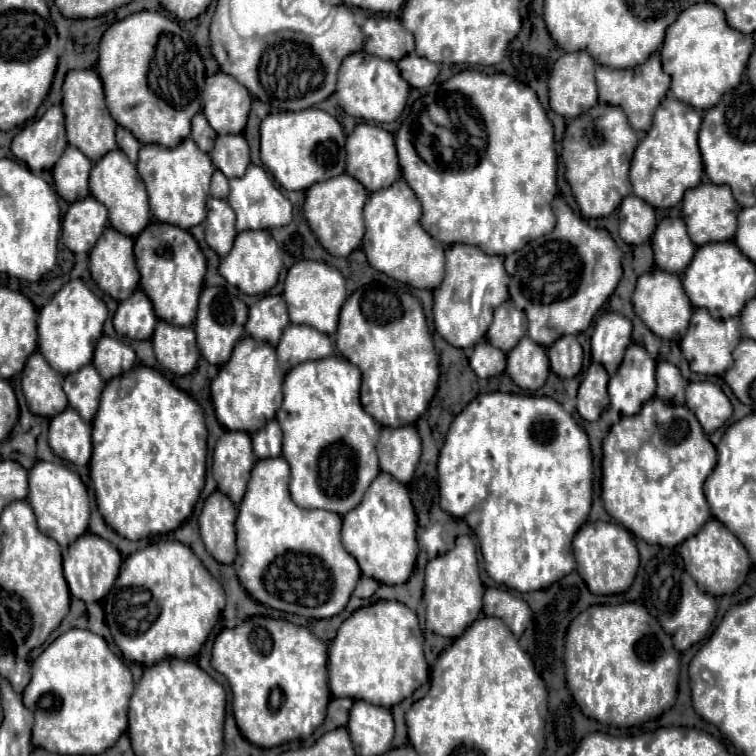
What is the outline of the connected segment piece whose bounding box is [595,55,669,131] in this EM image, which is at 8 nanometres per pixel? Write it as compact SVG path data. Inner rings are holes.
M651 55L643 65L637 65L635 69L625 69L625 71L597 65L595 79L597 79L597 89L599 89L599 103L619 105L625 111L635 131L647 131L651 127L653 113L669 89L669 77L661 69L659 55Z

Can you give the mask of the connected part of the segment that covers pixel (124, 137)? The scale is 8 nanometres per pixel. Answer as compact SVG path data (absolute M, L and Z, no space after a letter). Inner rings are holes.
M117 127L117 145L119 145L119 149L121 149L133 163L137 161L137 153L139 153L141 143L133 137L133 133L131 133L129 129Z

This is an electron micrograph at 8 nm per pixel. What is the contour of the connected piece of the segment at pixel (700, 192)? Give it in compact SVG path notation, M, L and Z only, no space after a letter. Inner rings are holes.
M701 183L693 189L689 189L683 197L683 221L687 225L689 237L695 245L705 245L707 241L731 241L737 229L737 213L733 213L737 207L731 189L727 185L715 185L715 183Z

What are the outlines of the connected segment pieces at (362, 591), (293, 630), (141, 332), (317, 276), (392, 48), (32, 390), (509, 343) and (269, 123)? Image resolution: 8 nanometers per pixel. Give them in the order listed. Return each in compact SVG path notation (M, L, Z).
M361 577L359 579L359 585L355 587L355 595L357 597L363 597L363 599L367 599L367 597L371 597L375 591L377 591L377 587L379 587L379 581L375 581L375 579L371 579L371 577Z
M251 617L235 629L223 629L215 637L211 667L227 677L233 693L233 713L243 737L261 747L271 749L295 739L309 737L325 717L331 691L327 685L327 647L307 627L293 625L285 619Z
M137 289L127 301L121 301L115 315L113 325L117 335L125 335L129 339L151 339L151 333L157 325L157 315L151 309L149 297Z
M297 261L287 277L285 277L285 289L283 289L283 299L287 303L289 309L289 319L295 325L311 325L313 329L333 335L339 323L339 311L341 305L347 299L347 291L345 291L345 277L341 275L341 271L337 271L335 267L323 263L323 261Z
M369 17L361 29L365 33L363 49L371 55L399 61L415 49L414 37L407 39L407 31L399 19Z
M35 351L23 369L23 395L29 411L41 417L55 417L67 407L67 395L63 393L63 375L55 373L45 357Z
M505 301L495 309L493 323L487 331L487 341L501 351L511 351L519 339L527 333L525 313L519 311L511 301Z
M317 107L267 115L261 121L261 161L287 191L305 191L315 181L345 171L345 133L335 117Z

